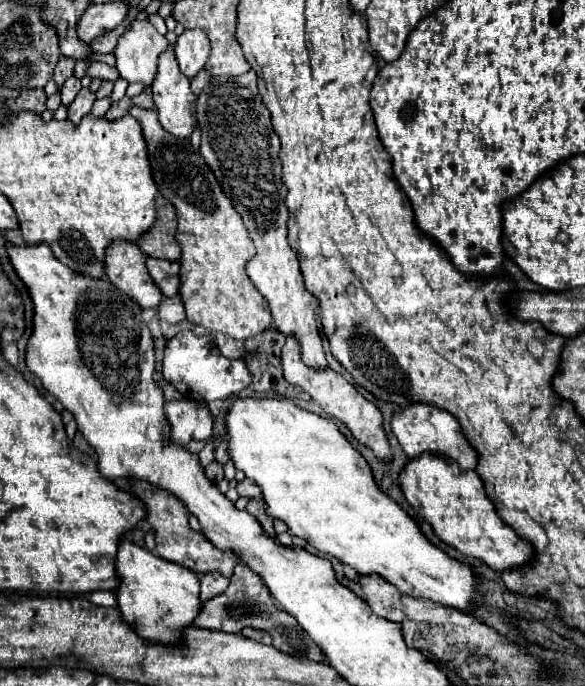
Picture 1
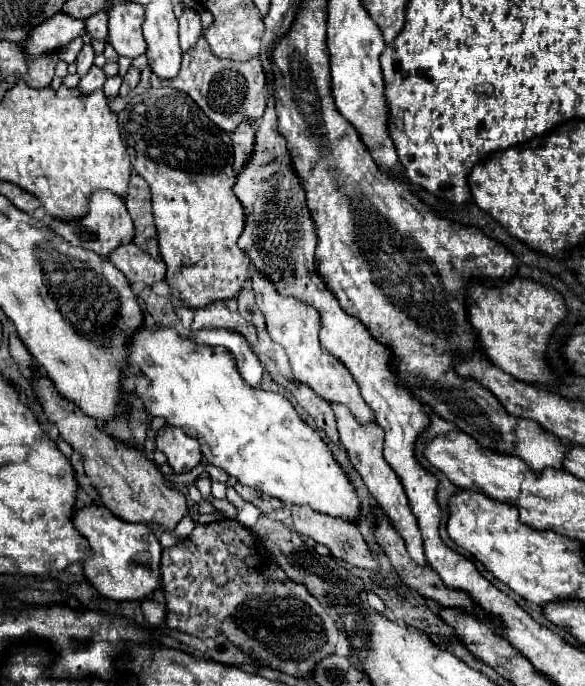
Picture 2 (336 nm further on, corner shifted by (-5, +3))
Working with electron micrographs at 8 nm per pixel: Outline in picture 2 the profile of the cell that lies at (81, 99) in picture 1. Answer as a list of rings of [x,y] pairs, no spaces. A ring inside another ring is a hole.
[[[92,66],[90,68],[90,72],[80,80],[80,92],[82,94],[90,94],[90,92],[94,92],[94,90],[98,90],[98,88],[102,88],[102,84],[106,82],[106,76],[104,76],[104,72],[100,70],[100,68],[96,68],[96,66]]]

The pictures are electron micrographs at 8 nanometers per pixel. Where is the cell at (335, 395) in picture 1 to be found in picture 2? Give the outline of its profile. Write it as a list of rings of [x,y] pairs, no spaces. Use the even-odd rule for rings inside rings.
[[[330,402],[334,416],[336,416],[336,424],[338,424],[338,432],[340,432],[340,444],[346,448],[350,462],[354,464],[354,468],[360,472],[360,476],[364,478],[370,494],[376,498],[376,502],[380,504],[380,508],[384,510],[384,514],[390,518],[390,522],[394,524],[394,528],[398,530],[398,534],[406,540],[406,548],[408,554],[418,562],[418,564],[426,564],[424,560],[424,550],[422,550],[422,536],[420,536],[420,528],[418,522],[410,510],[408,504],[408,496],[402,488],[400,478],[396,476],[396,472],[390,468],[390,464],[384,460],[382,456],[382,442],[384,442],[384,430],[376,424],[360,424],[356,420],[356,416],[352,416],[352,412],[348,412],[346,406]]]

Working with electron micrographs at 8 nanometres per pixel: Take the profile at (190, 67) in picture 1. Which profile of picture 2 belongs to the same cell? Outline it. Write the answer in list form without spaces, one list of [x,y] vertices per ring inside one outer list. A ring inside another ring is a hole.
[[[184,10],[184,14],[180,16],[180,48],[182,52],[188,52],[198,38],[202,36],[202,24],[200,24],[200,16],[194,10]]]

